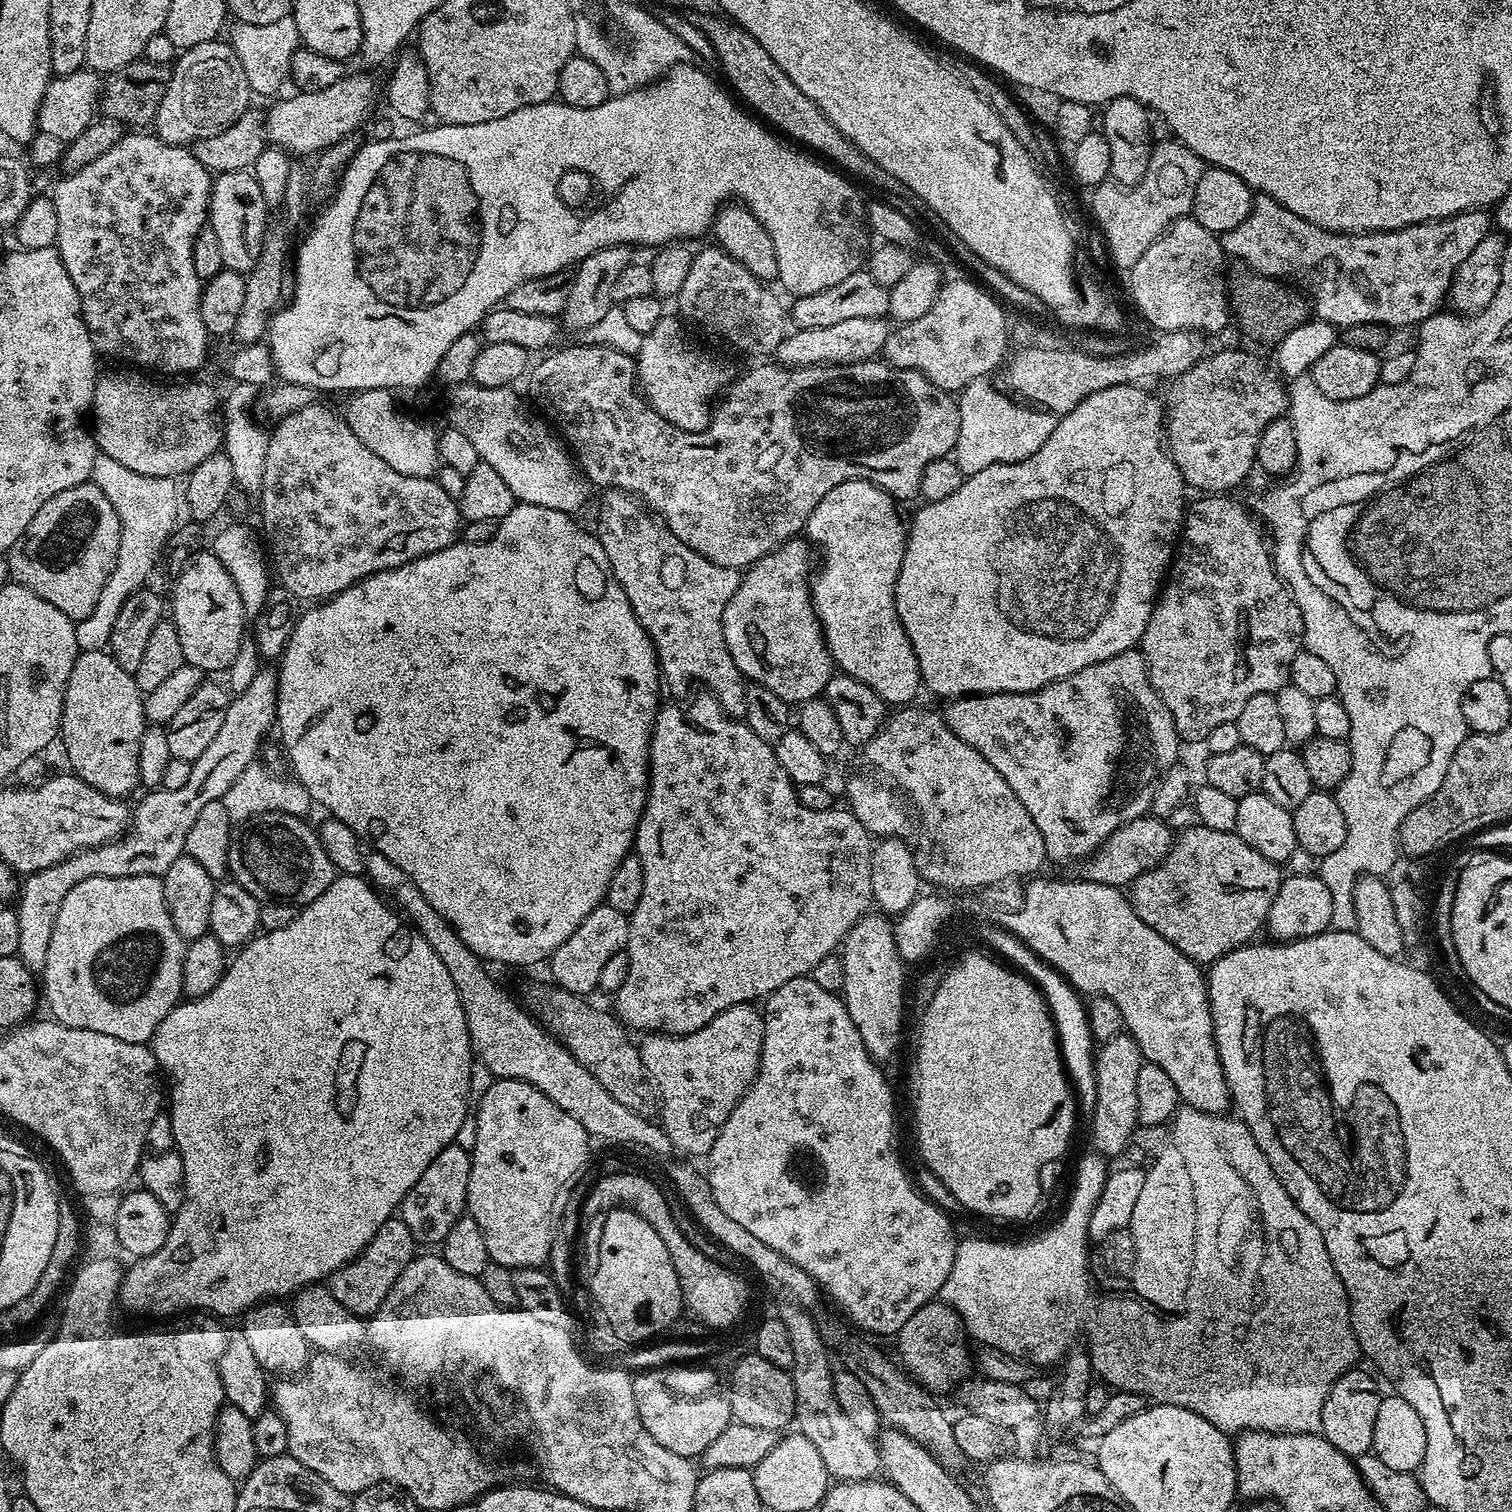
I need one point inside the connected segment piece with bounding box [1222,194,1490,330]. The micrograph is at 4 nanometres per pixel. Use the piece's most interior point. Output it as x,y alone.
1399,278

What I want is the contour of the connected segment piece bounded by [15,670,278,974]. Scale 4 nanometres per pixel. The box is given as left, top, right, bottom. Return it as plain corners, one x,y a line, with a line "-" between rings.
261,670
254,678
253,682
242,693
235,694
228,701
226,718
222,718
222,726
218,729
218,734
202,750
202,754
197,760
192,761
190,770
190,782
186,786
181,786
179,790
152,790
140,800
140,805
134,808
131,815
128,831
119,840
112,840
109,844
103,844
97,848
83,848
82,851
74,853
70,858
66,858
60,864
46,866
46,870
27,873
23,877
18,888
18,901
15,905
18,914
19,941
18,955
20,961
33,973
43,973
46,962
46,950
50,950
50,938
54,934
54,918
58,918
58,909
66,899
66,894
78,886
78,882
86,882
86,878
130,878
131,876
159,876
163,877
166,870
170,870
170,862
174,862
182,855
185,855
186,834
190,834
190,826
198,818
198,813
206,807
209,802
223,800
226,790
238,782
238,778
243,772
254,763
261,755
265,747
264,739
268,736
268,731
273,731
277,723
276,708
278,705
278,676
275,671
267,672

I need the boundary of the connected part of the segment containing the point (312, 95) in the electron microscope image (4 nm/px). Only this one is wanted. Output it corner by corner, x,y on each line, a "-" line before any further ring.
356,72
353,76
345,74
340,81
334,82
332,86
328,86
324,90
297,91
295,95
288,96
285,100
278,101
272,109
267,109
264,118
264,135
273,145
283,148
293,157
308,156
311,152
319,154
324,149
331,148
332,145
349,139
353,135
351,132
364,119
366,119
365,121
369,119
368,111
372,108
372,80
364,72

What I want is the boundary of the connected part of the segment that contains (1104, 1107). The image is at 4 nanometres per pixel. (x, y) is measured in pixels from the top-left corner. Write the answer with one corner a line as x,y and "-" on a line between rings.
1121,1034
1103,1041
1096,1052
1096,1108
1092,1120
1091,1147
1105,1158
1123,1153
1132,1142
1132,1131
1138,1127
1138,1070
1142,1063
1140,1047
1133,1036

